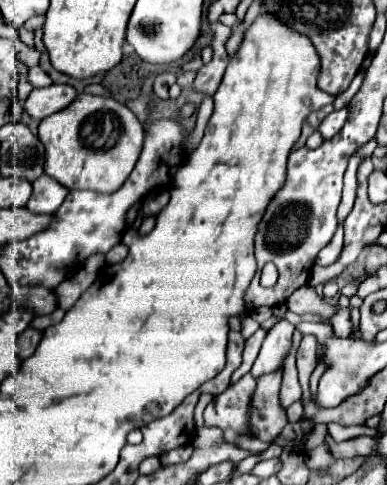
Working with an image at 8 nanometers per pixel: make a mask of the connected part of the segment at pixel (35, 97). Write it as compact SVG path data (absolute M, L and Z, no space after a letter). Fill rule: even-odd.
M50 85L44 89L34 89L24 101L24 109L34 119L44 119L52 113L66 109L76 97L76 89L72 85Z

